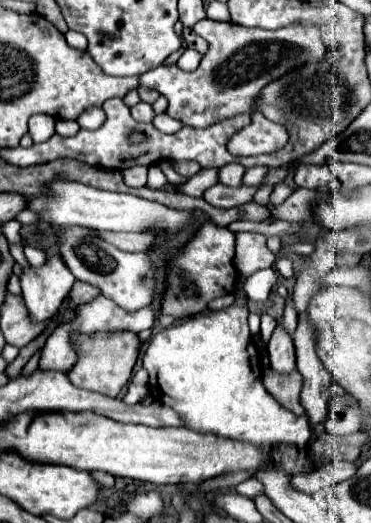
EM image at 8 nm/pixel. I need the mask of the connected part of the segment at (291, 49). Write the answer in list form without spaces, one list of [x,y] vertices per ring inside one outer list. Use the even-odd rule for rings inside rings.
[[[203,19],[193,27],[193,31],[203,31],[203,39],[209,43],[209,49],[195,71],[187,73],[177,65],[161,65],[141,75],[141,85],[157,89],[169,101],[167,115],[189,127],[207,127],[225,117],[251,111],[259,91],[269,81],[285,75],[287,69],[309,61],[321,61],[325,57],[321,29],[311,23],[293,23],[267,31]]]

